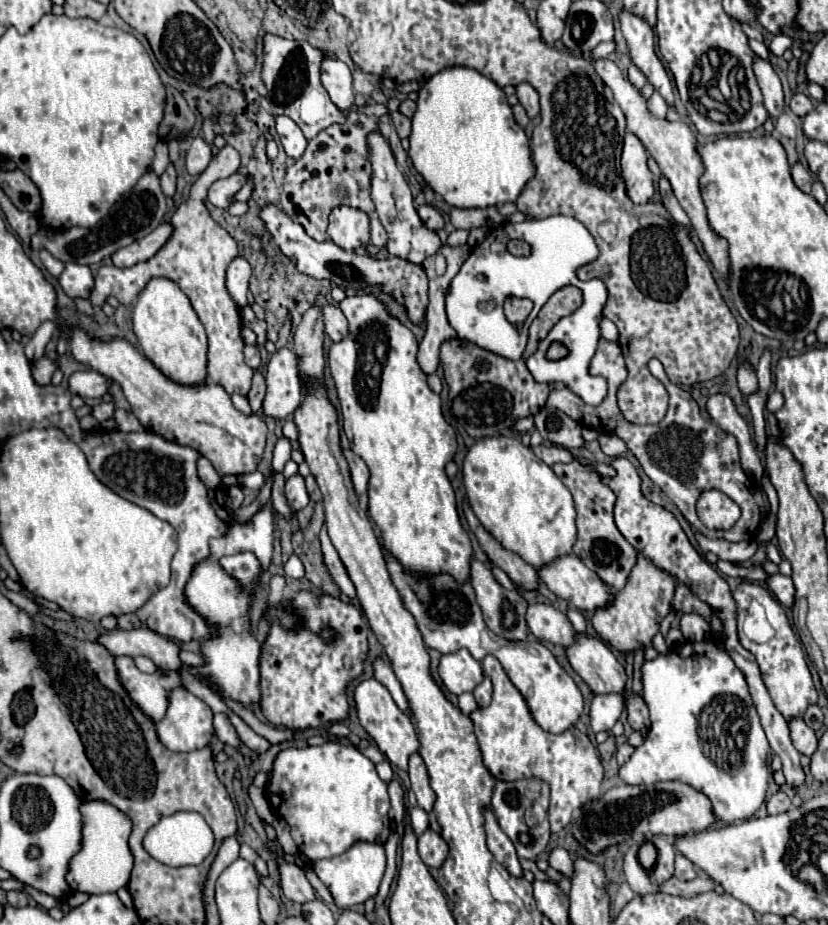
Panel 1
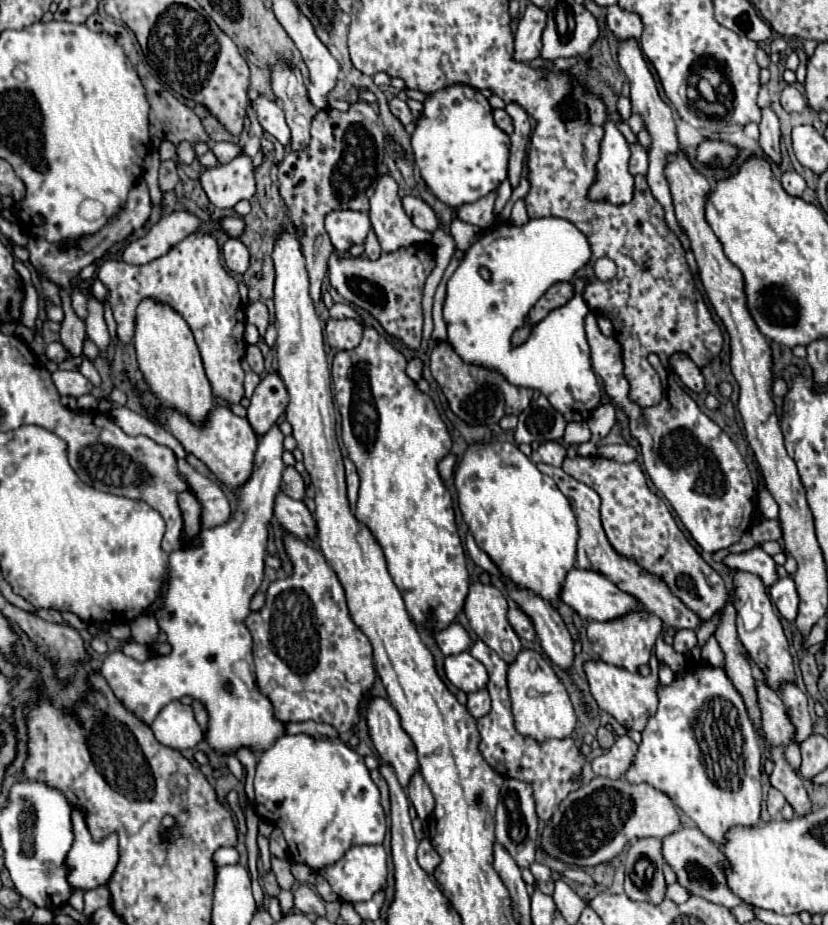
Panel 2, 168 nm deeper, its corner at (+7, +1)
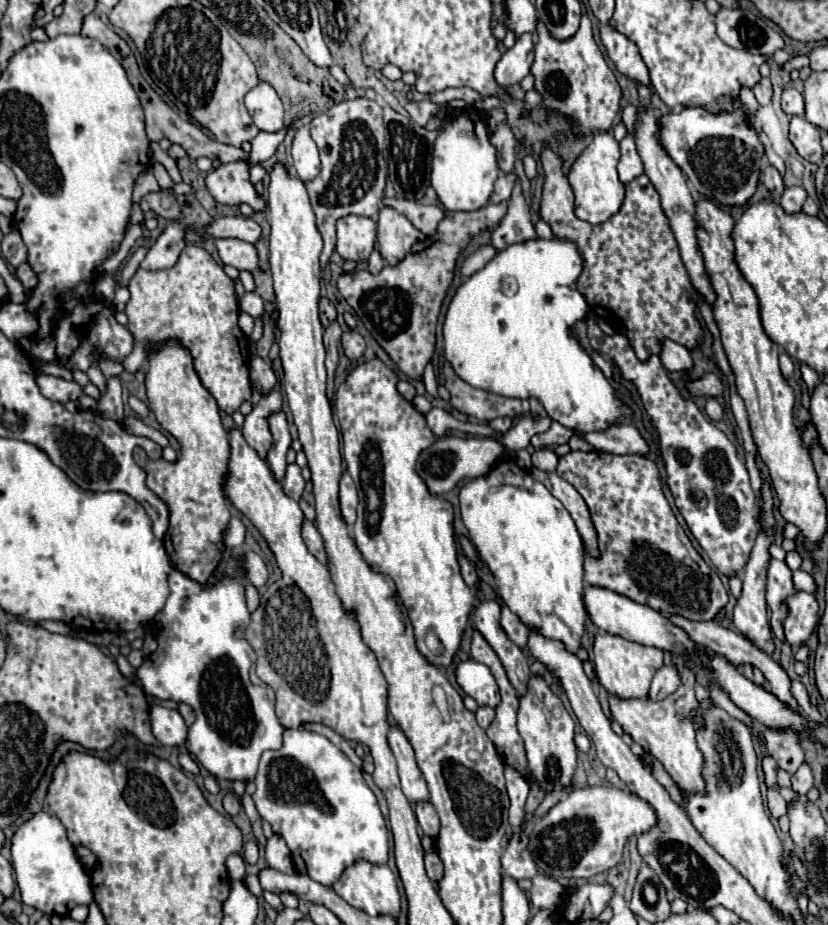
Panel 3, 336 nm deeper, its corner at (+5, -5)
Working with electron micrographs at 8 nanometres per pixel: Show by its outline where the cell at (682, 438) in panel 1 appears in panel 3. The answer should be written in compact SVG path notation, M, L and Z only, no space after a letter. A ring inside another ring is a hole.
M588 313L586 323L588 323L588 345L598 353L608 355L618 365L622 377L636 385L636 391L644 403L644 409L646 409L646 403L648 407L654 407L654 413L650 413L650 421L660 433L660 453L666 467L666 485L672 491L674 503L678 511L682 513L684 521L688 523L688 529L692 531L692 535L696 537L696 541L700 543L700 547L706 551L706 555L710 557L710 561L716 565L720 573L732 575L732 573L742 571L754 547L754 541L758 535L758 523L756 523L756 497L750 489L748 471L746 471L744 461L738 457L736 447L716 425L712 425L702 415L702 411L694 405L694 401L688 401L680 395L680 391L670 381L662 363L640 363L628 339L624 339L624 335L606 335L598 327L596 317L592 313Z

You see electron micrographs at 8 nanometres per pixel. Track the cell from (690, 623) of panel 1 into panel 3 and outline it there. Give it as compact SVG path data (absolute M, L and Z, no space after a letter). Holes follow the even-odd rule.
M672 663L672 665L664 665L656 671L654 679L652 679L652 687L650 687L650 697L652 699L664 699L666 695L672 695L672 691L678 689L680 685L680 673L678 673L678 667Z

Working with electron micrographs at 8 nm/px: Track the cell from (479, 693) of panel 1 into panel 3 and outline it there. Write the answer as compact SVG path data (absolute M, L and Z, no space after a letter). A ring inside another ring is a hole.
M478 707L478 711L476 711L476 721L478 721L478 725L482 727L482 729L486 729L488 725L490 725L490 721L494 719L494 709L492 707Z

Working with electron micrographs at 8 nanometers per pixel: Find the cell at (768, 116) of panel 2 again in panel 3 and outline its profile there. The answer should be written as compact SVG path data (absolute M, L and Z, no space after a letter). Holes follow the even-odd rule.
M768 165L764 171L762 171L762 181L764 185L770 189L772 193L772 199L780 199L782 191L784 191L784 183L782 183L782 175L778 173L778 169L774 165Z

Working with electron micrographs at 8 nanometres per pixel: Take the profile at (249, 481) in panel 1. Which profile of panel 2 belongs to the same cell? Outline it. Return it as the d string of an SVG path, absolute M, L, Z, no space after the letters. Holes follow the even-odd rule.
M274 425L258 443L252 477L240 487L240 505L228 525L202 529L200 543L170 553L168 589L154 615L172 651L168 655L154 655L162 659L146 659L142 663L122 651L114 651L102 663L102 675L114 695L146 725L170 701L184 695L200 701L208 711L204 741L216 755L232 755L242 747L258 755L284 735L284 723L274 717L272 703L266 697L254 697L232 669L238 659L252 659L252 637L244 619L250 615L250 599L264 577L266 527L274 513L274 499L280 493L282 453L284 435Z

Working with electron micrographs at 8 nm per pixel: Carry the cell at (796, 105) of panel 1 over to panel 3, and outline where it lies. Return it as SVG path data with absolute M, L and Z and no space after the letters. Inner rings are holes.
M784 89L782 93L782 109L786 115L804 117L804 97L796 89Z

